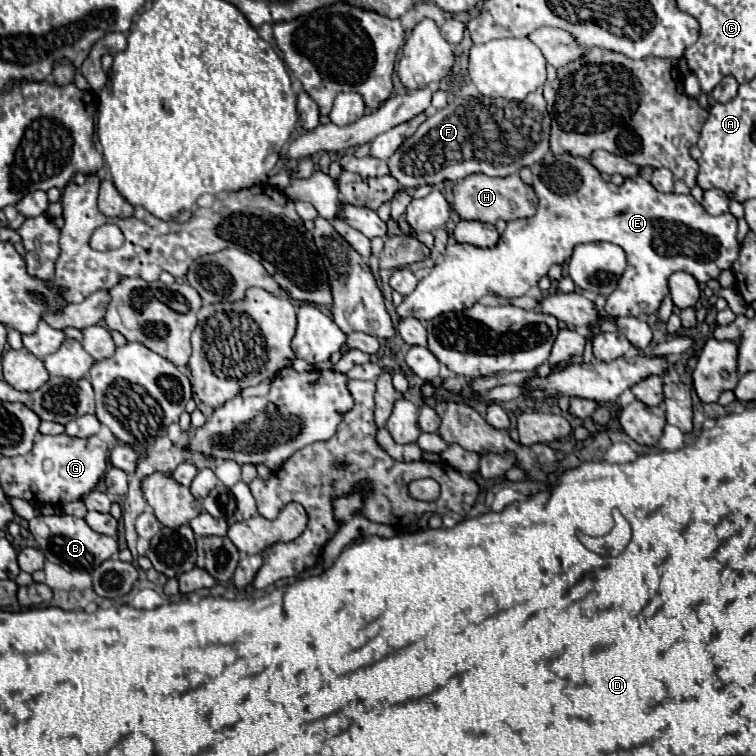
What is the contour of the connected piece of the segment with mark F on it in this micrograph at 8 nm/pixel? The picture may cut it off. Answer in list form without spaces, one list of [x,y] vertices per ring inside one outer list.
[[[534,91],[524,101],[508,101],[508,99],[488,99],[480,97],[454,97],[444,109],[428,117],[418,131],[408,137],[398,151],[388,159],[390,175],[404,187],[416,189],[420,185],[436,185],[440,181],[458,181],[472,173],[484,173],[490,177],[506,177],[510,173],[518,173],[520,167],[528,167],[544,159],[550,151],[550,115],[544,103],[542,91]]]

